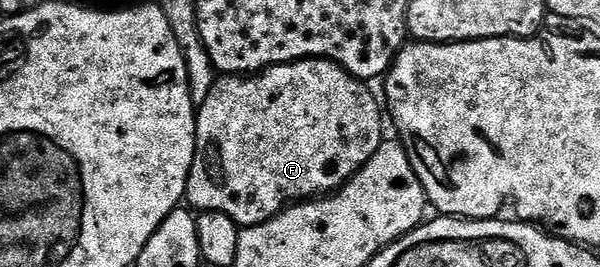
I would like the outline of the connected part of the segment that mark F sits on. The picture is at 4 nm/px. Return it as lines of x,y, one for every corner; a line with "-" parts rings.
303,58
300,62
282,62
279,66
269,66
266,70
260,70
250,76
220,77
208,90
207,97
202,99
195,116
195,159
187,181
186,205
199,212
216,210
229,216
241,228
246,228
269,221
300,200
314,200
338,190
350,178
355,177
359,169
375,155
379,145
385,141
383,134
385,114
381,109
380,99
378,102
367,86
370,85
366,81
354,78
348,70
343,70
328,58

